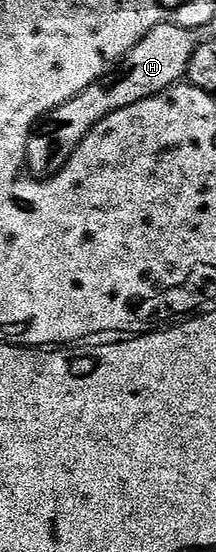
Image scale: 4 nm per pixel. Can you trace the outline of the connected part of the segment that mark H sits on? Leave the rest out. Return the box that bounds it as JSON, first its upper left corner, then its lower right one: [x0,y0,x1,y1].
[26,22,200,180]

